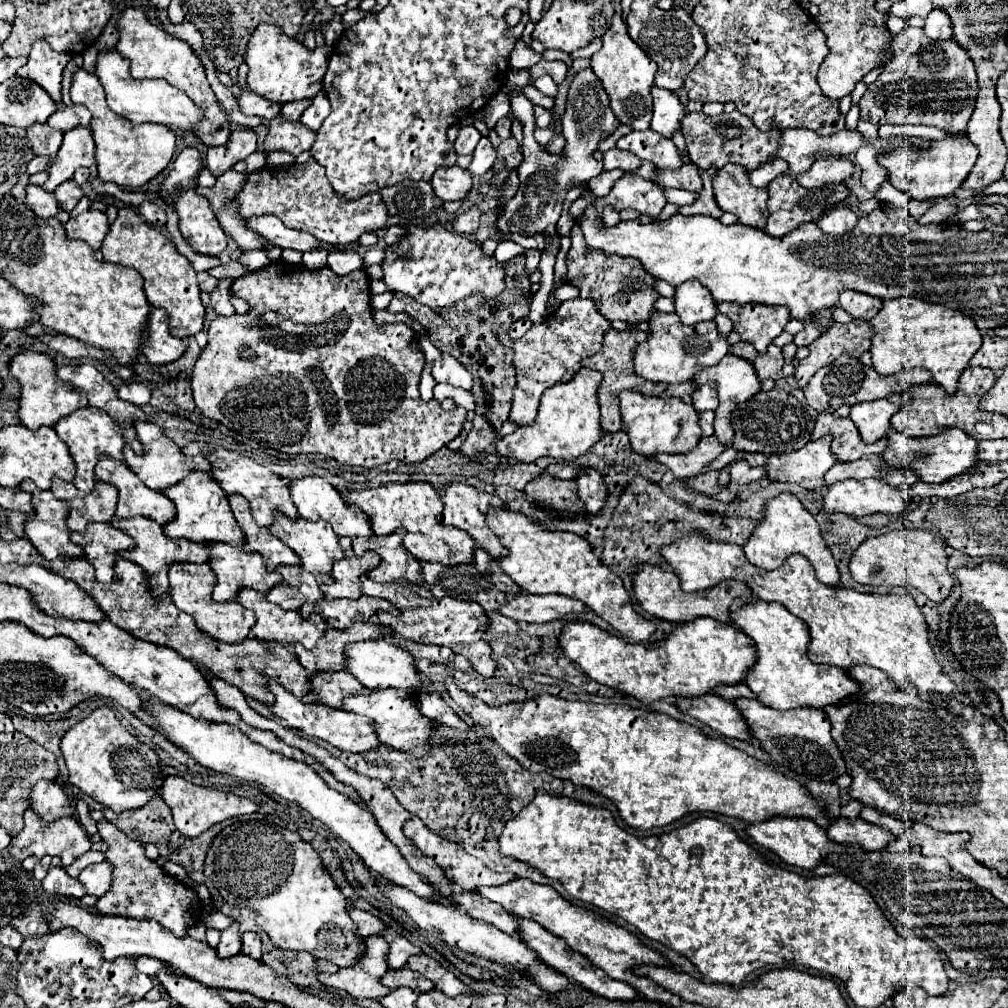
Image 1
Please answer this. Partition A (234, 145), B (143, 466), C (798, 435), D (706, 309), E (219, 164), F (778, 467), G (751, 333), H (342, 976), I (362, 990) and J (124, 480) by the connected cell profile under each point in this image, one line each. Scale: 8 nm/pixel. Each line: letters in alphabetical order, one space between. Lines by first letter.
A E
B
C
D
F
G
H I
J

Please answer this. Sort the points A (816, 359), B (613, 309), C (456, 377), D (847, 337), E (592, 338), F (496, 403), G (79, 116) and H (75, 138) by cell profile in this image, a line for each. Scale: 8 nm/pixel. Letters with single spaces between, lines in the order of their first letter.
A D
B
C
E
F
G
H

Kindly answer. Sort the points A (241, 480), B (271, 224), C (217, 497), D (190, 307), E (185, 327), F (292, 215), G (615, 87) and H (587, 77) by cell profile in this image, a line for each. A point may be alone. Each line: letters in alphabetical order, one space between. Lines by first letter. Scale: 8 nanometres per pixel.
A
B
C
D E
F
G
H

